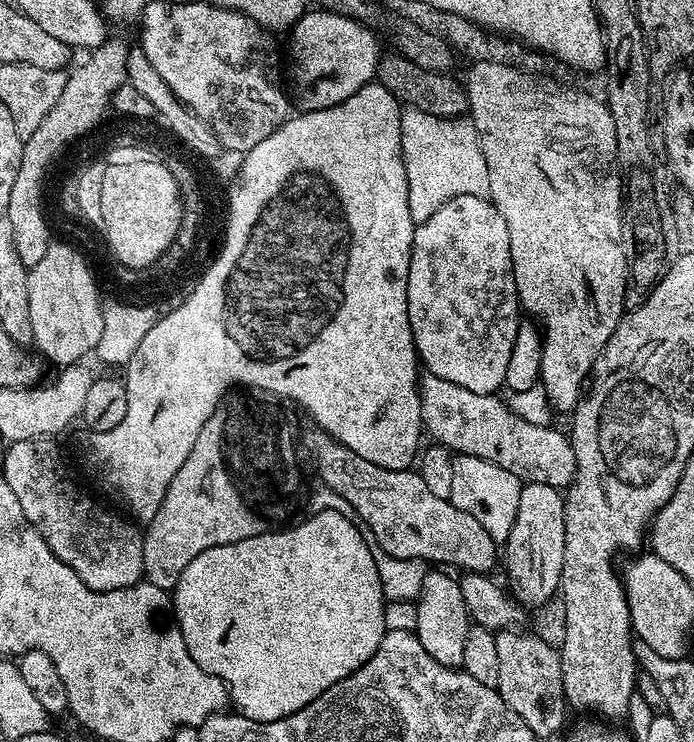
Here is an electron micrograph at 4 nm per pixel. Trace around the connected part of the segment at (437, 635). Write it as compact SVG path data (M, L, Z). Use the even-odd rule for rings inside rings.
M429 570L422 578L422 590L414 601L416 607L416 637L422 642L422 650L447 668L460 668L464 663L462 650L466 650L466 634L470 617L466 610L466 598L462 598L459 579L444 570ZM445 572L445 573L444 573Z

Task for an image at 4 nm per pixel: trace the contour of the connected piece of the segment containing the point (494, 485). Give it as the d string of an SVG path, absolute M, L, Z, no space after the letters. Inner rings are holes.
M457 455L452 461L454 466L454 483L451 485L451 502L458 510L466 510L470 518L482 522L482 530L497 542L507 541L518 514L518 498L522 482L510 470L502 470L484 460L475 460L473 456Z

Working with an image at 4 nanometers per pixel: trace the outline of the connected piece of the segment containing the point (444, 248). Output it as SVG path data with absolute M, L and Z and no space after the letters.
M459 196L446 202L446 206L442 206L442 210L432 214L426 222L415 225L412 233L412 253L410 254L410 274L406 286L406 302L408 303L412 341L416 347L419 363L427 375L437 376L454 386L460 386L462 390L468 390L479 396L491 396L499 393L501 391L499 388L505 387L506 366L510 362L510 350L514 350L514 338L522 323L522 309L516 293L514 270L510 262L510 234L506 234L506 222L502 222L502 214L498 214L498 210L492 205L491 200L482 196Z

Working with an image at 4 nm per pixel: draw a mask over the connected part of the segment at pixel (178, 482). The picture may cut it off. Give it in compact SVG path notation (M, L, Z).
M217 415L209 418L206 426L202 426L198 434L198 442L194 442L194 450L180 466L166 490L166 498L162 498L162 506L158 506L158 514L154 514L152 520L147 521L144 537L144 574L143 579L149 584L165 590L175 589L178 578L202 550L212 550L214 546L226 546L234 542L242 542L246 538L254 538L266 531L261 519L248 513L248 509L240 505L239 497L236 497L220 461L223 416Z

